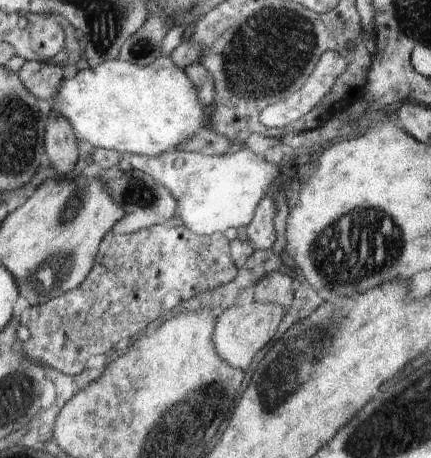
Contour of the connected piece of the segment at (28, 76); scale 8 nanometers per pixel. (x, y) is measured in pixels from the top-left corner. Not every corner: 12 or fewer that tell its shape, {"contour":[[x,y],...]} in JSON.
{"contour":[[33,57],[17,72],[36,99],[53,100],[62,66]]}

